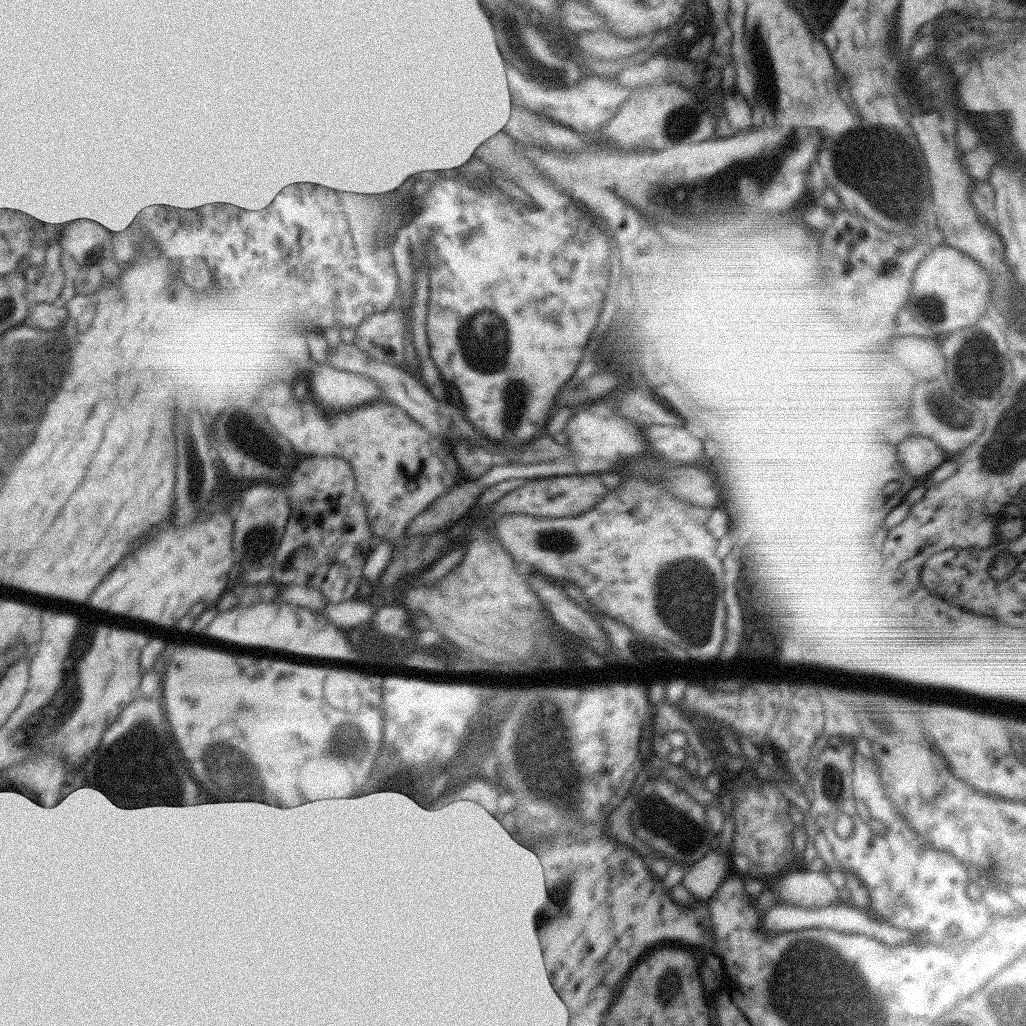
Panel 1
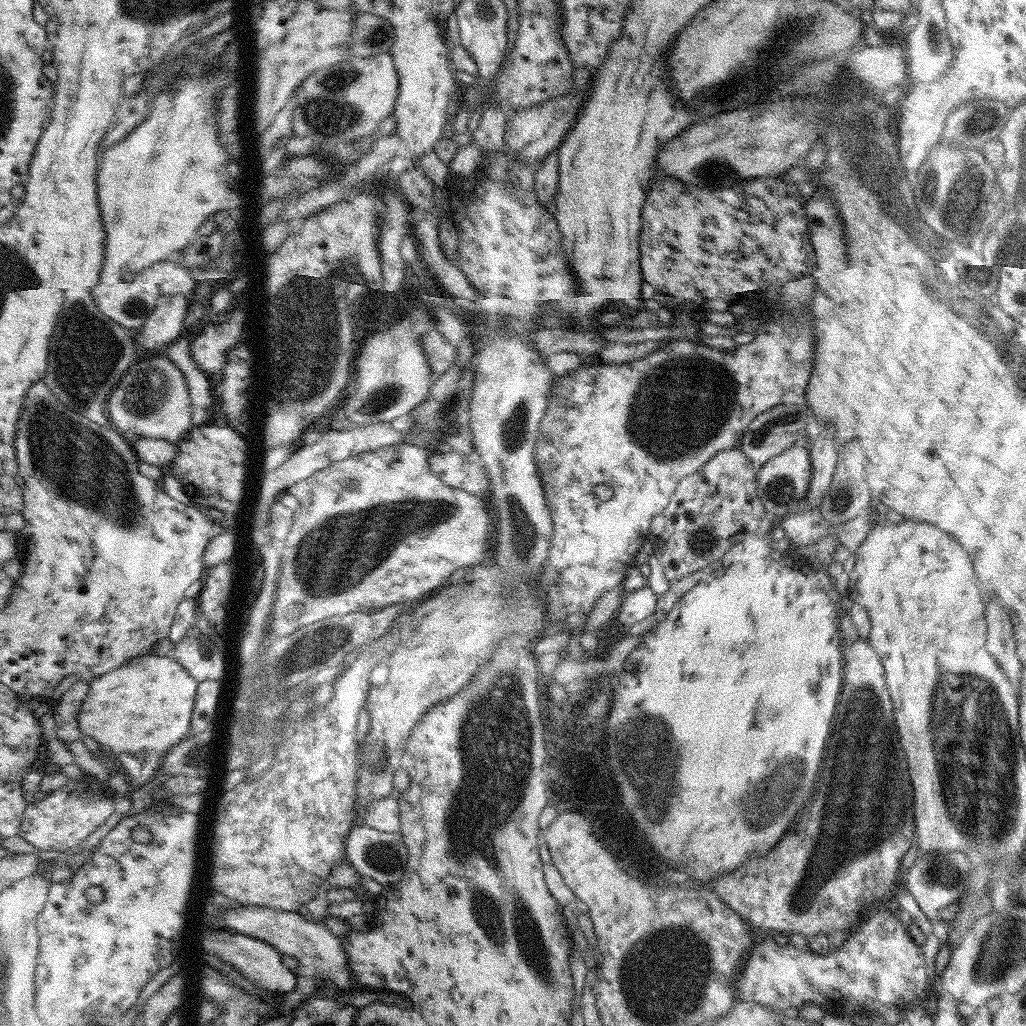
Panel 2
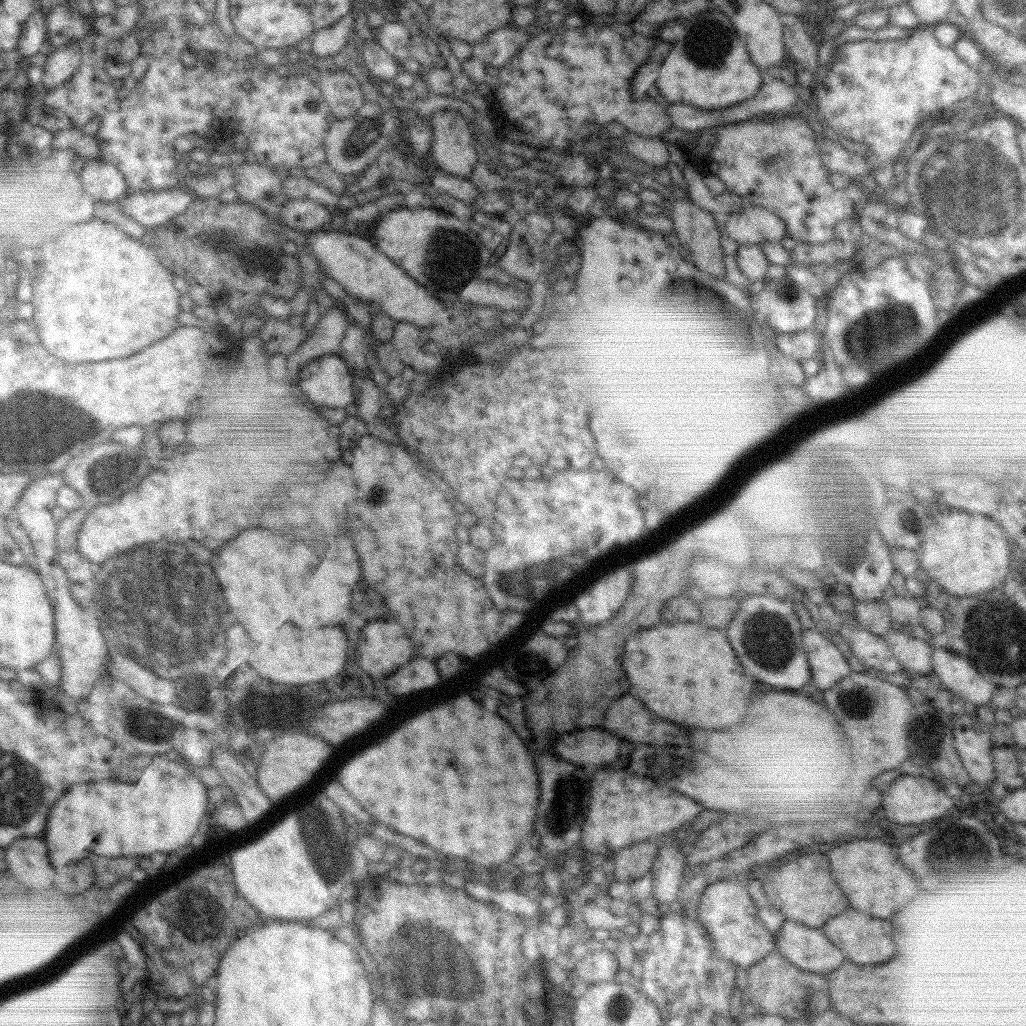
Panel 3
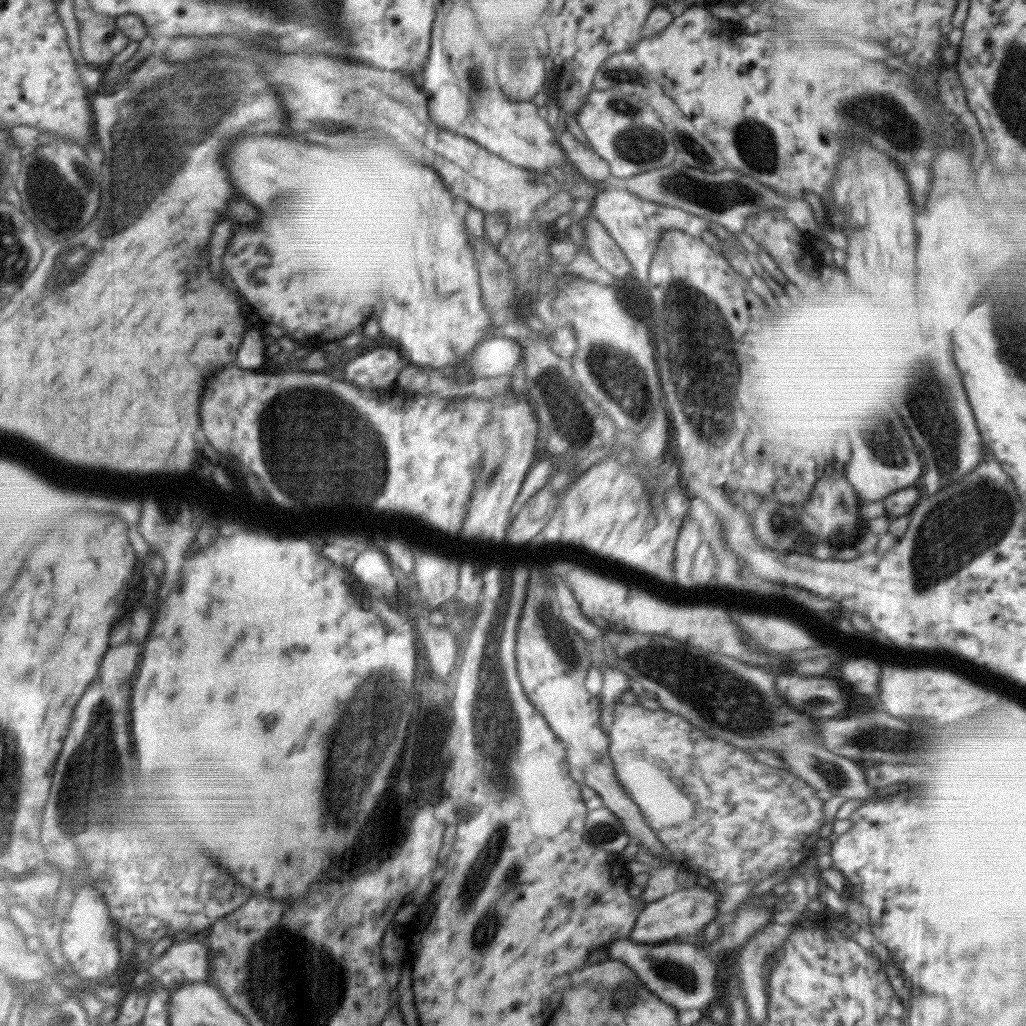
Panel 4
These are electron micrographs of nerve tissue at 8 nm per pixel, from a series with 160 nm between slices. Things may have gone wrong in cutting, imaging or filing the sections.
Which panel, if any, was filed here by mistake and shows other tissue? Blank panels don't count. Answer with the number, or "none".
3

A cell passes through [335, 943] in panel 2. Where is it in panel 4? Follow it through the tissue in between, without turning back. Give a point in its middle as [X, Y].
[683, 913]

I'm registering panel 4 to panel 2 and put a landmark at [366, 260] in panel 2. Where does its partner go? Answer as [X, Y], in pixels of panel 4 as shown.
[651, 261]

